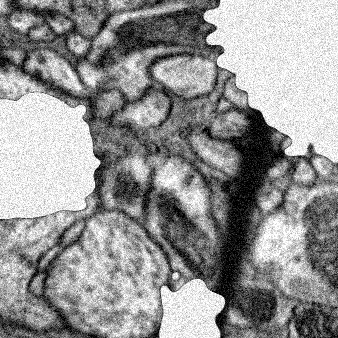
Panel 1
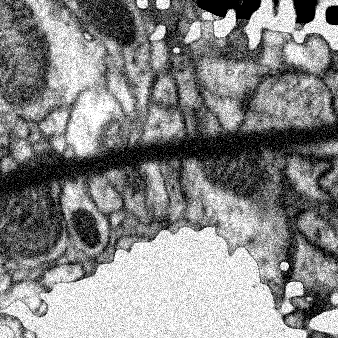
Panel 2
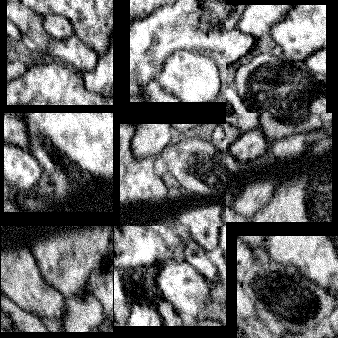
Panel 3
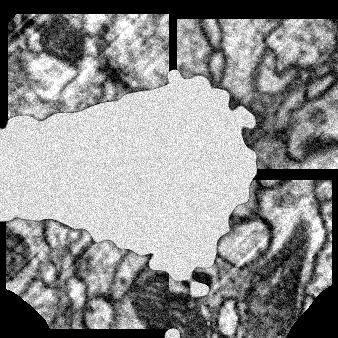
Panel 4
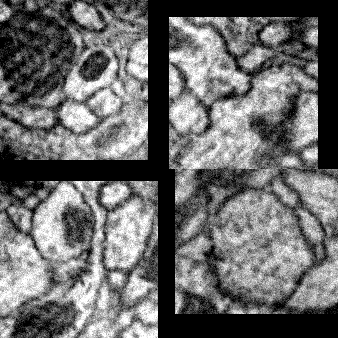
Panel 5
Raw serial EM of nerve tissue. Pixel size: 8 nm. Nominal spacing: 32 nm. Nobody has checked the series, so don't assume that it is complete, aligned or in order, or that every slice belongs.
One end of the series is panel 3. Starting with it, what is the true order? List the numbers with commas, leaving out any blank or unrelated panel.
3, 2, 5, 4, 1

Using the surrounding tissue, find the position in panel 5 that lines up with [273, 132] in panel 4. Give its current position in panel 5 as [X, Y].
[254, 153]

